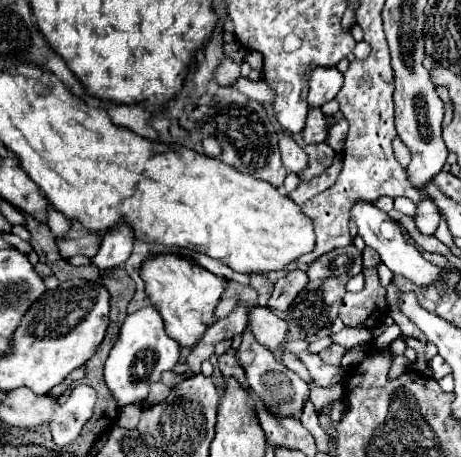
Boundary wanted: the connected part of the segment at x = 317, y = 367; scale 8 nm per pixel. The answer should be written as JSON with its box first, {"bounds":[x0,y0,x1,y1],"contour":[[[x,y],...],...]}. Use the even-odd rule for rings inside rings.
{"bounds":[299,351,343,387],"contour":[[[303,351],[303,353],[299,355],[299,359],[307,365],[307,369],[309,369],[313,381],[315,381],[317,385],[321,385],[321,387],[329,387],[329,385],[339,383],[341,375],[343,375],[341,367],[325,365],[317,355],[311,355],[309,351]]]}

